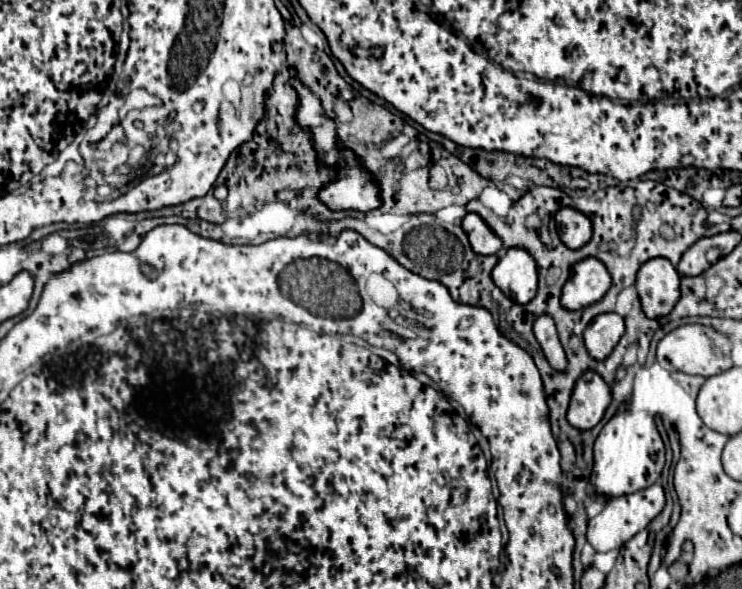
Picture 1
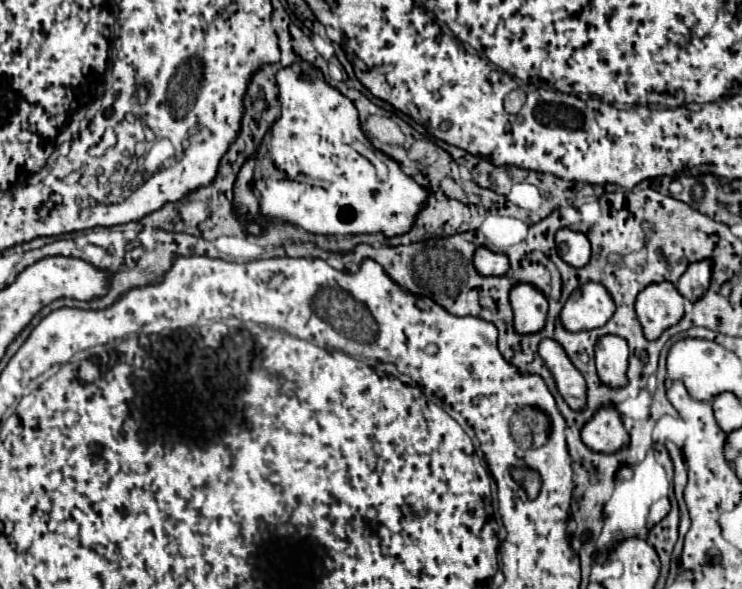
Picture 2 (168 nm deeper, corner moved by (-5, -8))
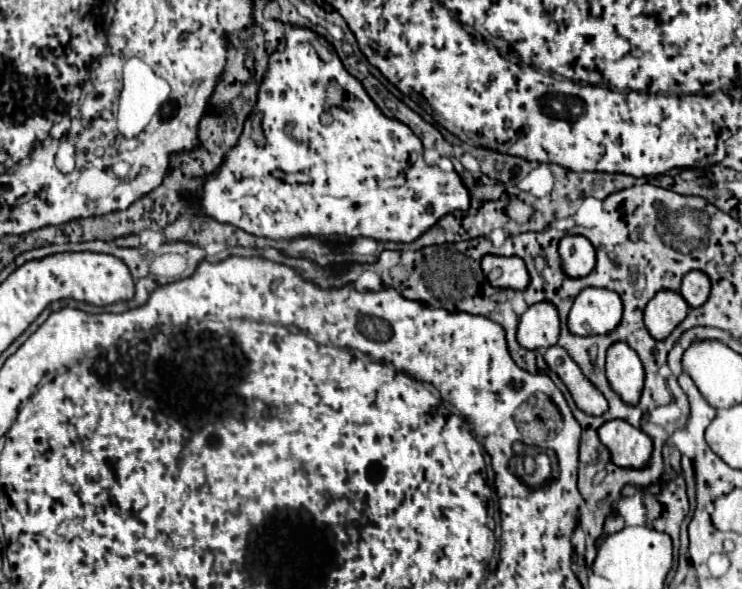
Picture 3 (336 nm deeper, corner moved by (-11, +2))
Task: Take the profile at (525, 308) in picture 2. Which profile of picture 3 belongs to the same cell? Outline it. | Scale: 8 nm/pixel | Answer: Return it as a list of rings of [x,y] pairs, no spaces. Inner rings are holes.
[[[536,303],[526,309],[518,323],[518,341],[524,349],[548,349],[556,345],[560,319],[552,303]]]

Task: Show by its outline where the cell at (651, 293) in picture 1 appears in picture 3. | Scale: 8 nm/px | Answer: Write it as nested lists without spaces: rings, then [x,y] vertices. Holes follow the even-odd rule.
[[[660,291],[644,309],[644,323],[650,335],[658,341],[668,337],[688,313],[686,301],[674,291]]]

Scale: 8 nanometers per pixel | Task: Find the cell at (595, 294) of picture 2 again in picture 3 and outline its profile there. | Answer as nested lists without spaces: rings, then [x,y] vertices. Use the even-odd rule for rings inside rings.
[[[588,287],[580,291],[568,315],[568,329],[574,335],[606,335],[622,321],[622,299],[610,289]]]

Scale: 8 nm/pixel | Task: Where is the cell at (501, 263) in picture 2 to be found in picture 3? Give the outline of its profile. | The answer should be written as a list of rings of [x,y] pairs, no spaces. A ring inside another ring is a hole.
[[[486,255],[482,259],[482,271],[492,287],[524,291],[528,287],[528,271],[520,257],[494,257]]]

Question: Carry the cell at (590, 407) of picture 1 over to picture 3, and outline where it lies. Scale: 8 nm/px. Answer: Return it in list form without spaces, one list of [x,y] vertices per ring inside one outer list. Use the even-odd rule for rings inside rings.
[[[622,419],[604,423],[598,429],[600,441],[610,451],[612,463],[624,469],[646,469],[652,457],[652,439]]]

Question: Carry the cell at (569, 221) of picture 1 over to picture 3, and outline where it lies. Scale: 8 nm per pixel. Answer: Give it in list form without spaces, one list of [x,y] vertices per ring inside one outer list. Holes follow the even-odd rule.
[[[566,235],[560,241],[560,259],[568,277],[586,277],[596,265],[594,247],[582,235]]]

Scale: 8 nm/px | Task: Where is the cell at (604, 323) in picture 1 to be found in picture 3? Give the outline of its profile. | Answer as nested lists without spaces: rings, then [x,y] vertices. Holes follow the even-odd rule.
[[[614,343],[606,357],[606,377],[624,403],[638,405],[640,389],[644,389],[644,369],[634,349],[626,343]]]

